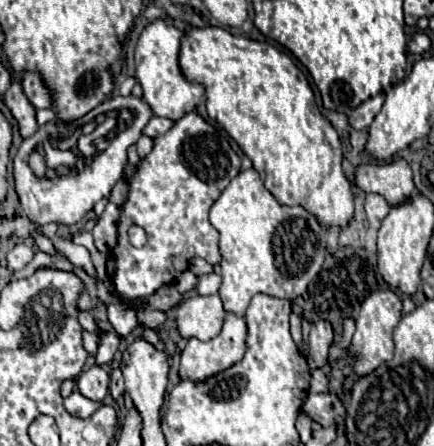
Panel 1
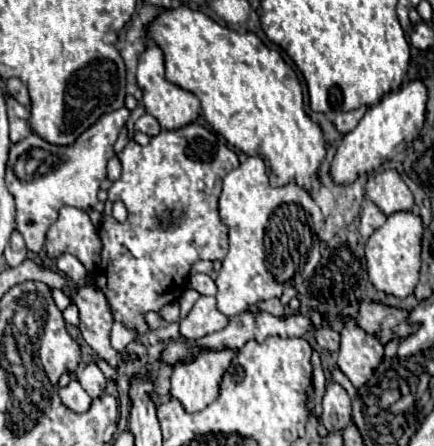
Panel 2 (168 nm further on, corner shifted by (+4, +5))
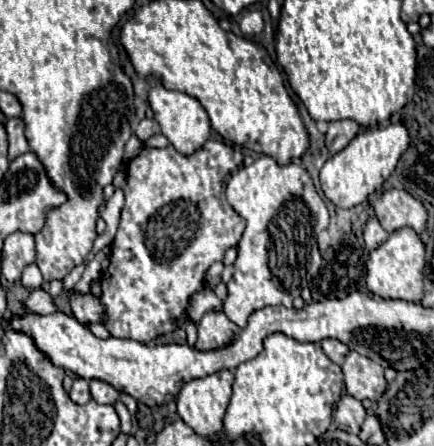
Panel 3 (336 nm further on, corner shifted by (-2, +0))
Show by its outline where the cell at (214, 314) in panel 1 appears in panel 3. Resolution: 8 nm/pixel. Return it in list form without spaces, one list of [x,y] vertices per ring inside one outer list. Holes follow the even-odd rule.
[[[207,311],[203,319],[197,323],[197,343],[201,351],[207,351],[211,347],[223,347],[227,339],[233,339],[239,333],[239,327],[231,323],[223,311]]]

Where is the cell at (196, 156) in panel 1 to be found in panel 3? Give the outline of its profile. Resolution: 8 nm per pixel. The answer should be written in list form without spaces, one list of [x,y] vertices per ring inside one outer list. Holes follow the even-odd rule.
[[[209,139],[191,155],[181,155],[173,145],[167,145],[165,149],[143,147],[143,151],[129,161],[127,185],[123,189],[125,205],[121,209],[117,235],[111,243],[111,281],[101,295],[101,301],[107,307],[105,327],[113,337],[151,341],[171,333],[175,329],[171,321],[185,313],[189,297],[203,287],[203,277],[211,263],[221,261],[229,247],[237,247],[245,223],[225,201],[223,185],[227,175],[235,171],[239,163],[243,163],[241,153],[235,153],[231,147],[215,139]]]

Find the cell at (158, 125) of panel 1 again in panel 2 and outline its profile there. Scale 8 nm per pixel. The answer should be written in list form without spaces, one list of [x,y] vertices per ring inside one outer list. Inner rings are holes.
[[[143,114],[139,120],[135,120],[135,130],[145,132],[145,134],[149,134],[149,136],[157,136],[157,134],[161,132],[159,122],[157,122],[151,114]]]

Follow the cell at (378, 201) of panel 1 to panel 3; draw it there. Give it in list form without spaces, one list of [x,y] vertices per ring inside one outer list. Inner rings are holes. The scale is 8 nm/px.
[[[373,217],[373,219],[367,221],[367,225],[363,229],[363,239],[365,239],[365,245],[367,245],[369,251],[375,249],[375,247],[379,247],[379,243],[383,243],[387,237],[389,237],[389,233],[381,227],[381,223],[379,223],[377,217]]]

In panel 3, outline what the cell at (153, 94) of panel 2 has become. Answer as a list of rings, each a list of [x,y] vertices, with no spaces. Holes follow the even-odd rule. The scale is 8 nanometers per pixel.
[[[159,79],[153,81],[151,89],[149,89],[149,105],[155,113],[155,121],[161,127],[161,133],[171,141],[171,145],[183,153],[189,155],[191,151],[197,151],[199,147],[203,147],[203,143],[209,139],[211,135],[211,125],[209,125],[209,115],[205,113],[205,109],[201,107],[201,103],[197,99],[191,99],[185,93],[177,93],[177,91],[167,91]]]

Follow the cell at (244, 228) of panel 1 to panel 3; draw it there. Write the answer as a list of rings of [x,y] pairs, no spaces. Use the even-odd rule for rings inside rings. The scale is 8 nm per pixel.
[[[267,155],[235,171],[227,181],[225,195],[247,227],[237,245],[235,273],[227,283],[223,313],[235,325],[245,327],[247,317],[257,309],[267,305],[293,307],[293,299],[301,293],[301,271],[321,269],[317,235],[329,227],[329,211],[299,163],[277,165]]]

